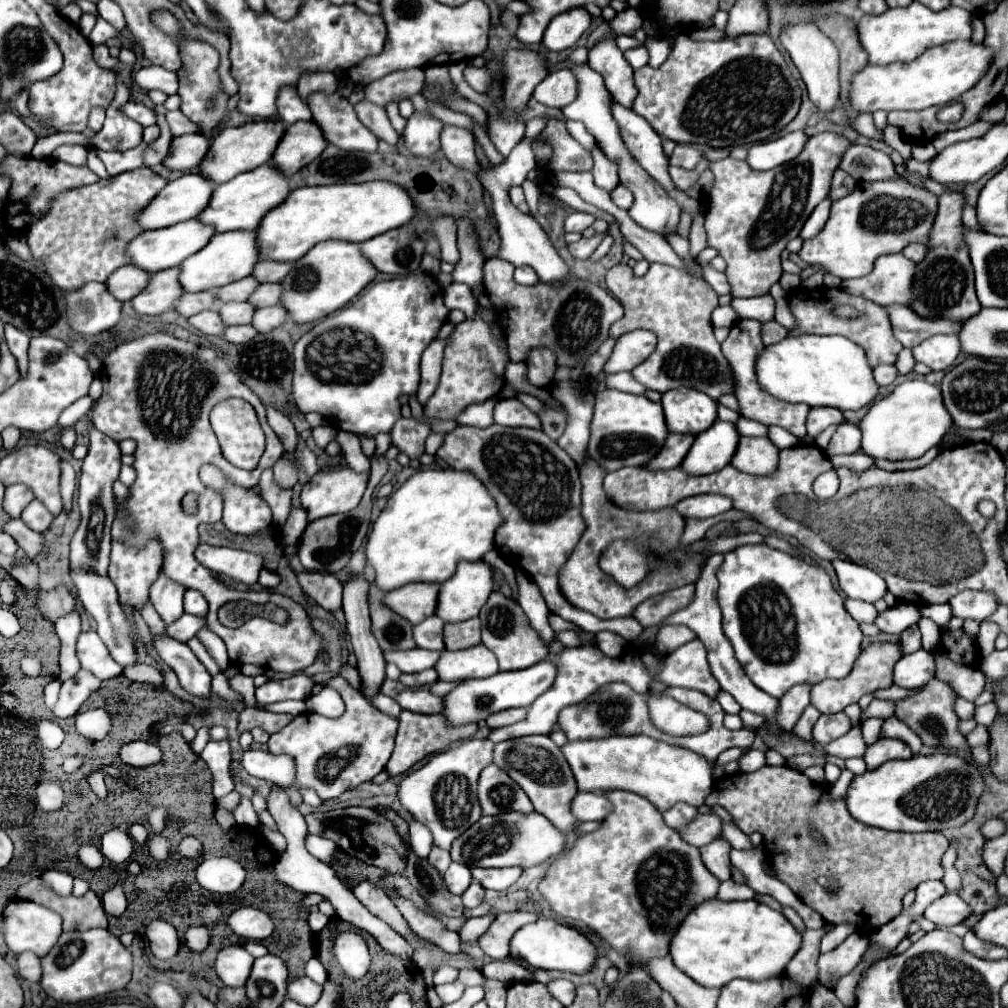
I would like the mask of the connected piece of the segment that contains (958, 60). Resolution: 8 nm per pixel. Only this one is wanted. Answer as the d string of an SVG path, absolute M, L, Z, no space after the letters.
M952 41L924 51L918 59L908 63L890 63L884 67L866 65L860 75L854 75L852 105L862 113L882 111L920 111L932 105L946 105L958 99L958 95L972 89L994 63L994 51L984 43Z

